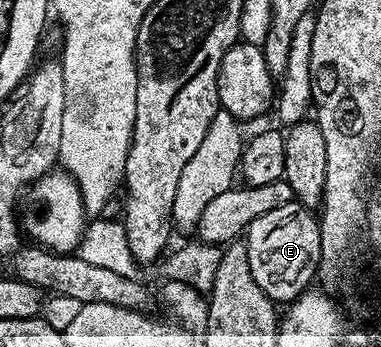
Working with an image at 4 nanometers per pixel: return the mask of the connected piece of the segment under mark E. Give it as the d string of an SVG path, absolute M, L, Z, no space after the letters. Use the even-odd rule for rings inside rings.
M293 199L266 215L258 215L246 230L250 275L274 303L291 303L317 280L320 272L320 223L317 214Z

